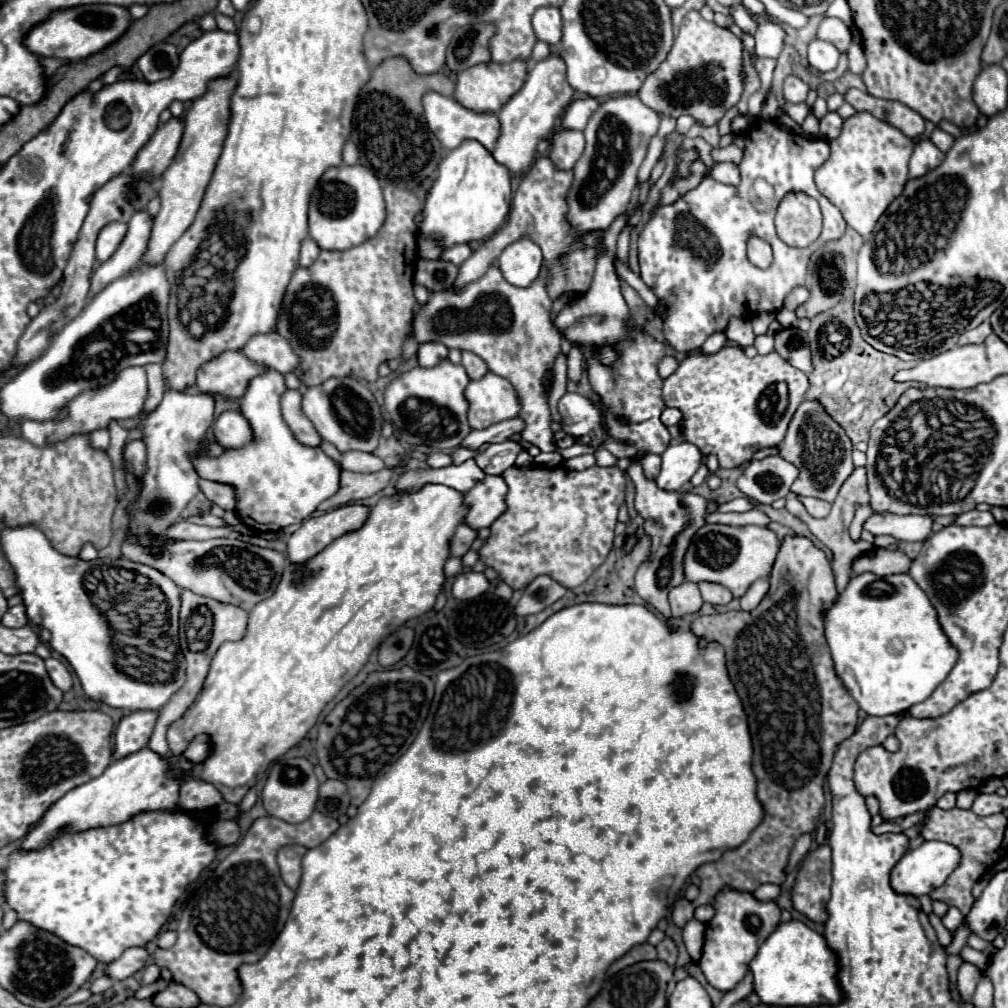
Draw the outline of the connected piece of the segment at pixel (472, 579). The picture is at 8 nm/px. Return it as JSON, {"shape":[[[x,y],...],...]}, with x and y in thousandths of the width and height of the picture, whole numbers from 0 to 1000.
{"shape":[[[458,567],[452,571],[448,579],[448,591],[452,595],[468,595],[484,585],[486,577],[482,575],[480,569],[474,567]]]}

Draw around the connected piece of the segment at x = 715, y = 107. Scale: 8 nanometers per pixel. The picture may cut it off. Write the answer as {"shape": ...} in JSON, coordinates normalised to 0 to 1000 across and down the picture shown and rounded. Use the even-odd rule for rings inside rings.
{"shape":[[[685,10],[679,16],[663,58],[651,71],[647,71],[647,75],[643,75],[643,79],[639,79],[633,97],[653,115],[665,115],[669,119],[675,115],[687,115],[692,125],[704,127],[714,123],[720,109],[734,101],[738,93],[736,71],[736,40],[722,28],[698,20],[692,10]]]}

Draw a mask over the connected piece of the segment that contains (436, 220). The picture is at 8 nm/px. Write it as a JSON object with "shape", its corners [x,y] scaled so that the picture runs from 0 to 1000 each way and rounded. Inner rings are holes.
{"shape":[[[460,139],[435,165],[435,177],[425,190],[421,208],[413,216],[417,232],[435,236],[442,246],[468,238],[482,238],[504,216],[508,198],[506,179],[508,173],[500,163],[490,159],[486,149],[474,139]]]}

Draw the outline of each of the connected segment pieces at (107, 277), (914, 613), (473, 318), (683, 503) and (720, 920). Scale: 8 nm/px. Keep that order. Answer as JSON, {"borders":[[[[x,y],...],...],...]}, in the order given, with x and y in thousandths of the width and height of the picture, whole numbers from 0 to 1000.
{"borders":[[[[145,208],[143,210],[135,210],[135,214],[131,214],[131,218],[127,220],[127,230],[125,230],[119,246],[115,248],[115,252],[109,258],[105,258],[91,272],[89,294],[97,292],[111,278],[115,278],[119,274],[125,274],[131,266],[137,264],[141,252],[145,250],[149,228],[151,228],[151,214]]],[[[857,567],[845,571],[827,599],[817,605],[815,615],[827,655],[827,665],[833,671],[837,683],[861,710],[891,708],[911,696],[917,696],[927,687],[927,683],[938,675],[950,655],[948,643],[942,641],[938,629],[931,619],[927,601],[901,569],[869,571]]],[[[486,264],[476,278],[462,282],[456,288],[429,290],[427,298],[417,304],[411,312],[405,333],[415,341],[437,339],[442,345],[466,347],[474,351],[484,365],[504,375],[518,399],[516,415],[520,417],[520,427],[516,429],[520,438],[534,442],[538,448],[552,448],[546,427],[546,407],[544,389],[548,383],[548,373],[544,369],[550,365],[550,357],[556,351],[556,329],[544,315],[548,298],[542,292],[542,278],[536,276],[524,286],[506,284],[496,266]]],[[[633,450],[623,462],[621,470],[627,474],[631,482],[631,496],[629,502],[633,510],[641,516],[641,528],[647,532],[647,550],[645,556],[639,558],[633,567],[631,567],[631,587],[633,591],[649,601],[661,615],[665,615],[665,599],[663,599],[663,587],[679,577],[679,567],[677,567],[677,556],[679,548],[690,530],[690,526],[698,520],[700,514],[700,496],[696,492],[690,492],[687,488],[661,488],[653,484],[647,476],[639,472],[637,466],[637,454],[639,450]]],[[[718,881],[718,885],[710,889],[706,899],[710,907],[700,917],[700,935],[698,935],[698,942],[692,958],[696,960],[700,972],[708,980],[720,984],[740,968],[742,956],[750,948],[754,937],[772,919],[774,901],[768,893],[756,895],[756,893],[750,893],[746,885],[726,885],[726,881]]]]}

